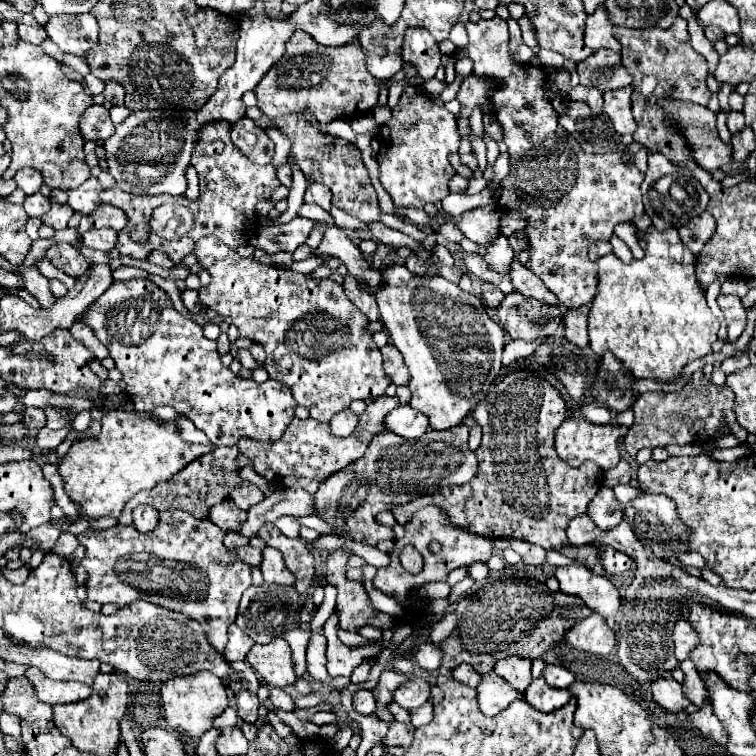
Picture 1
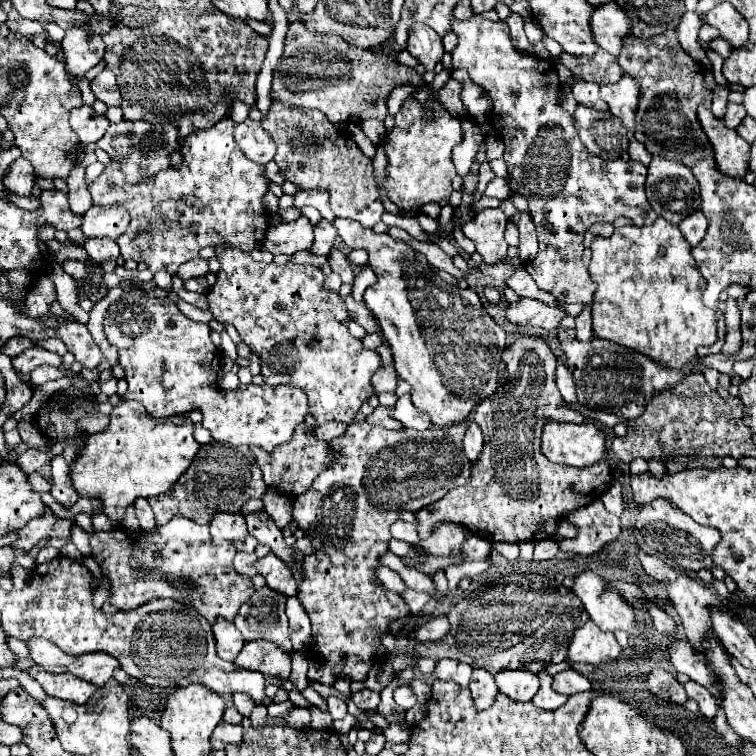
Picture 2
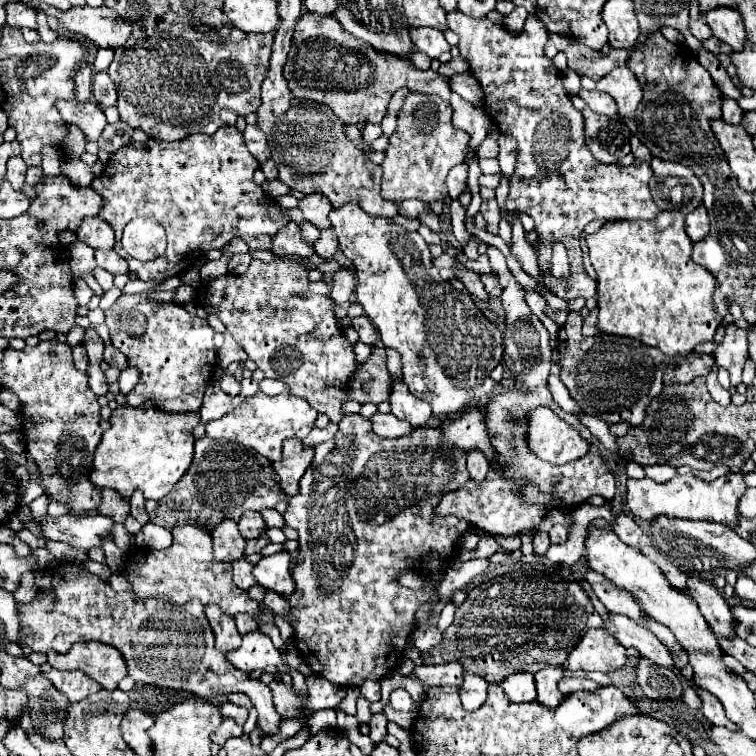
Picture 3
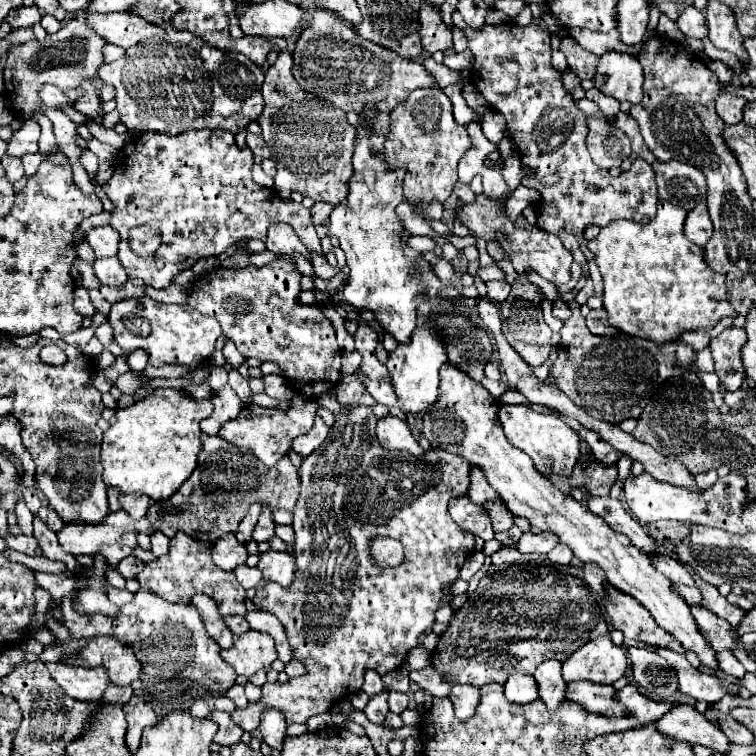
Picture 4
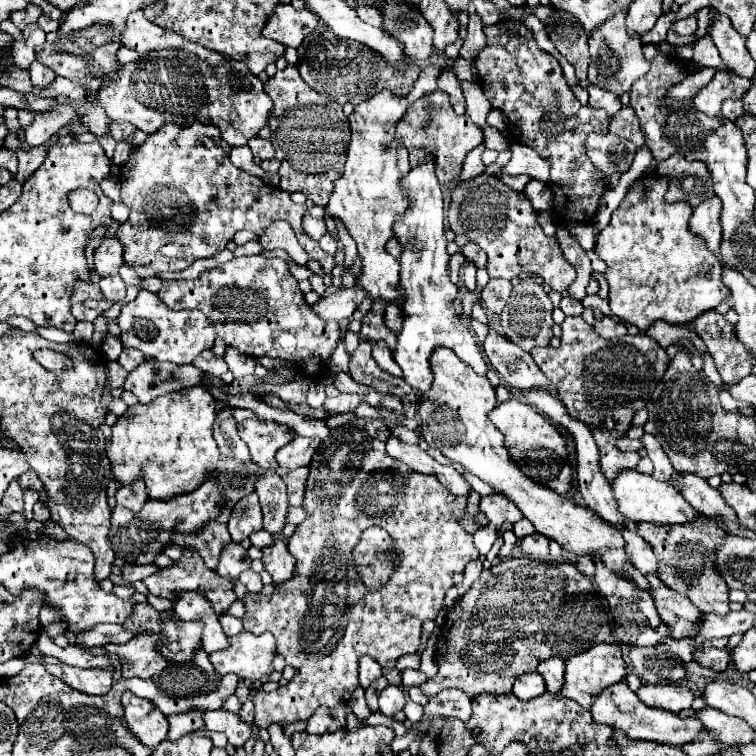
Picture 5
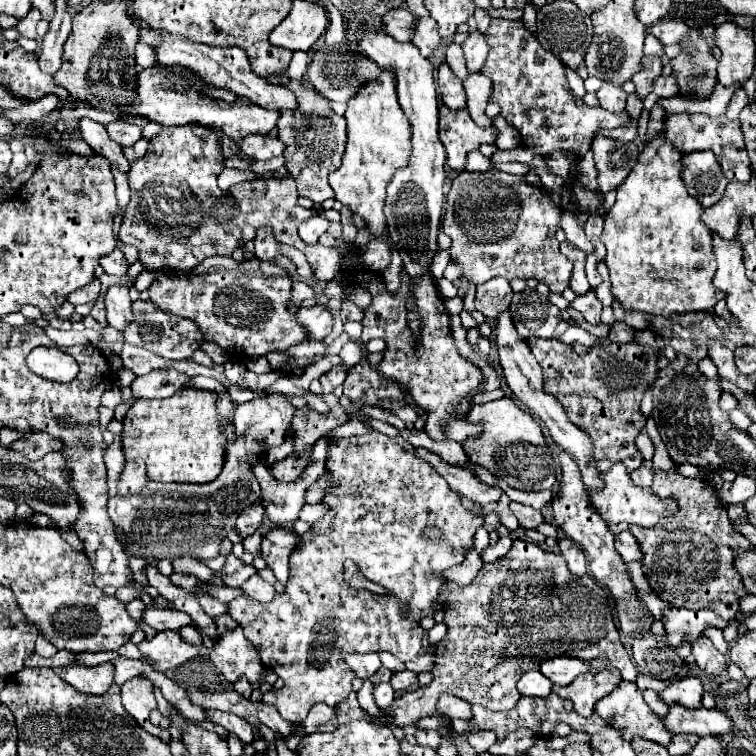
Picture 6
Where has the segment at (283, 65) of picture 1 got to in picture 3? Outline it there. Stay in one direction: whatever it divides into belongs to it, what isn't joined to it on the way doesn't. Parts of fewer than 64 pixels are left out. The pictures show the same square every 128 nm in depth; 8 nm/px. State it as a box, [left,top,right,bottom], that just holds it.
[284,12,452,124]

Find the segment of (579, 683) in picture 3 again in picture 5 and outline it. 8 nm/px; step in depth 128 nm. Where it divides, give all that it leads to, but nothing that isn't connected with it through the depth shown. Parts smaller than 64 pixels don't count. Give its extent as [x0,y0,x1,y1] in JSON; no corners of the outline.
[590,680,704,746]

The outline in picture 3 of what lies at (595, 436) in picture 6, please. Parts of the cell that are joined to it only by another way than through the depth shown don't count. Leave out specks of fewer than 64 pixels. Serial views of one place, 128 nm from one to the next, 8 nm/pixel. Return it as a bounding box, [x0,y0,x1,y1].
[558,312,716,424]

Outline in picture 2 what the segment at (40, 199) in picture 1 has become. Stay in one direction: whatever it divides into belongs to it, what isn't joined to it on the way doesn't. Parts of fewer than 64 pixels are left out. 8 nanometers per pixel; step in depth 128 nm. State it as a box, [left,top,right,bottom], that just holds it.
[8,194,40,210]

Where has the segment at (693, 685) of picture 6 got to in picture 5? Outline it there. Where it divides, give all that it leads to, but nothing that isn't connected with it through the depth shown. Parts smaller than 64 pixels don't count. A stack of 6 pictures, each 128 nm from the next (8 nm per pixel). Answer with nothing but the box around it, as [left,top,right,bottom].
[636,684,694,712]

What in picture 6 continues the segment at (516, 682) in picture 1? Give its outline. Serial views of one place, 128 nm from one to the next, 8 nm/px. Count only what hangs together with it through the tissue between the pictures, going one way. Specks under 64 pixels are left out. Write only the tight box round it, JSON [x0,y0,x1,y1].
[518,670,552,696]

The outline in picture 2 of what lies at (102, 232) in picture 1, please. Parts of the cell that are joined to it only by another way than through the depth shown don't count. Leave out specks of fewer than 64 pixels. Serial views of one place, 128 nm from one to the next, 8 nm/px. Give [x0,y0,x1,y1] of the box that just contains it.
[84,240,120,262]

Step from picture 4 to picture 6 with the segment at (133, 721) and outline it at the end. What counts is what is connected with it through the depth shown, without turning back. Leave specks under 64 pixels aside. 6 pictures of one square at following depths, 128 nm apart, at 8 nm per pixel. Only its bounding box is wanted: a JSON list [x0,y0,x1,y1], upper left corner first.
[122,676,170,742]

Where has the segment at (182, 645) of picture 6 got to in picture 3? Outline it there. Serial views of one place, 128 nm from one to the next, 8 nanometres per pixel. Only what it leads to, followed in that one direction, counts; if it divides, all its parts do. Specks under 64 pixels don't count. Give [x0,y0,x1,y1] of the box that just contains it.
[48,642,128,690]

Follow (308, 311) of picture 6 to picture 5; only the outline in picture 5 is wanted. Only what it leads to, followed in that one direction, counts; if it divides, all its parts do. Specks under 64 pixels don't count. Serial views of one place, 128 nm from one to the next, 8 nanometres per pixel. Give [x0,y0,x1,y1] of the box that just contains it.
[312,66,442,320]

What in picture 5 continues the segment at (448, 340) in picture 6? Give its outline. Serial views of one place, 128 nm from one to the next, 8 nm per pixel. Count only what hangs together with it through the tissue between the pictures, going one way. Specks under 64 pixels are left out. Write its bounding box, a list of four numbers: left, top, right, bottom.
[360,300,650,592]

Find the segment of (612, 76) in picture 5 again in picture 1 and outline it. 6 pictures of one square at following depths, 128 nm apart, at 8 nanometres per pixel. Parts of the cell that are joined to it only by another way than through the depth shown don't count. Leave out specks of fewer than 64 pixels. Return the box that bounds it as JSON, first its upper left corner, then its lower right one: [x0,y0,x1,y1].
[604,86,636,134]

